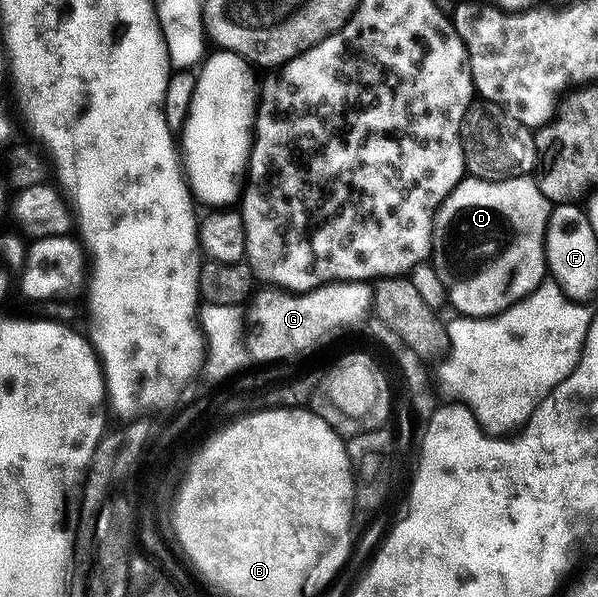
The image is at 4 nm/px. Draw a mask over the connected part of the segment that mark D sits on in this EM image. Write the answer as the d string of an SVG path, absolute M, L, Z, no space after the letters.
M530 176L508 178L463 177L442 202L441 209L450 217L450 238L454 241L454 258L470 269L463 282L452 286L452 306L468 318L493 318L512 304L528 296L547 277L545 236L552 204L540 192L537 181Z

